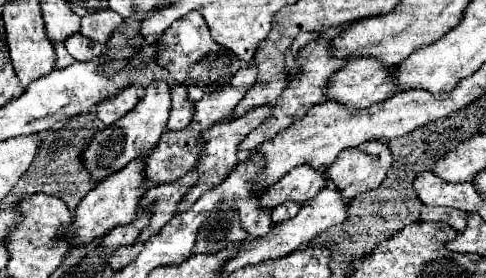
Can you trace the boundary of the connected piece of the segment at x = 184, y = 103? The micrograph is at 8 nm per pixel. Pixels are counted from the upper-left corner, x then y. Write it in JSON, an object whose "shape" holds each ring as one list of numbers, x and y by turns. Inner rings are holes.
{"shape":[[175,85,171,89,171,99,173,99,173,107,167,121,167,129,179,131,187,127,187,123,191,123,191,115,195,115,195,103,187,97,187,87,183,85]]}

